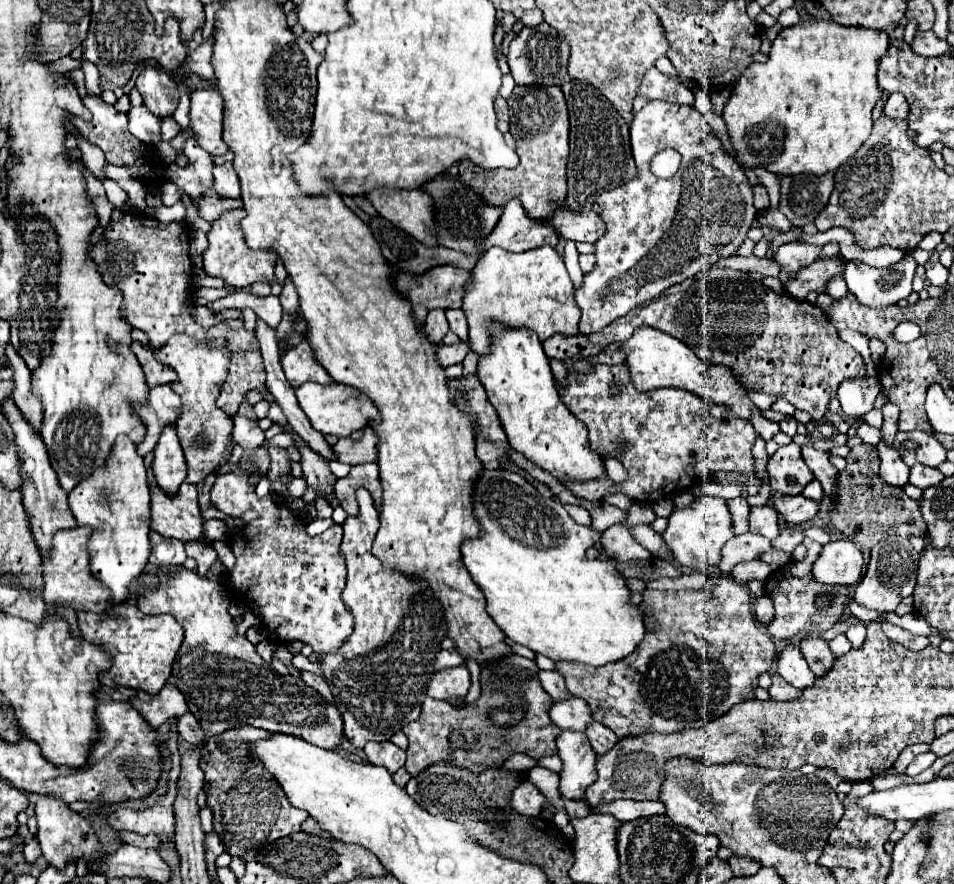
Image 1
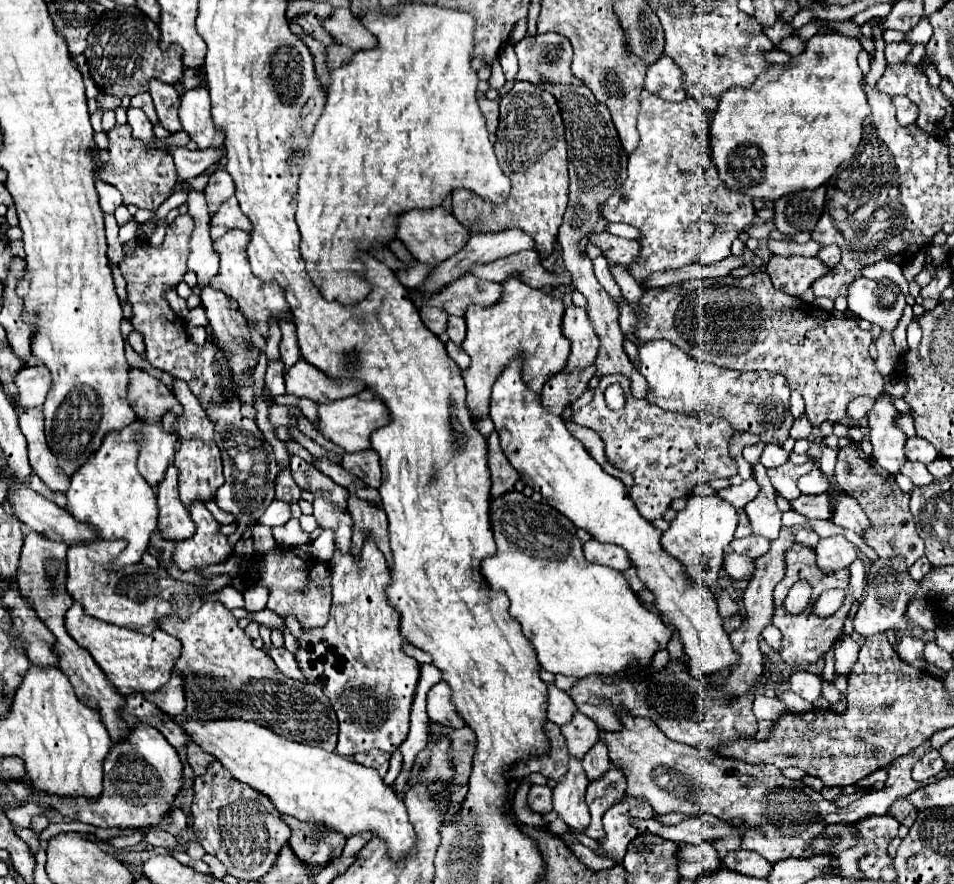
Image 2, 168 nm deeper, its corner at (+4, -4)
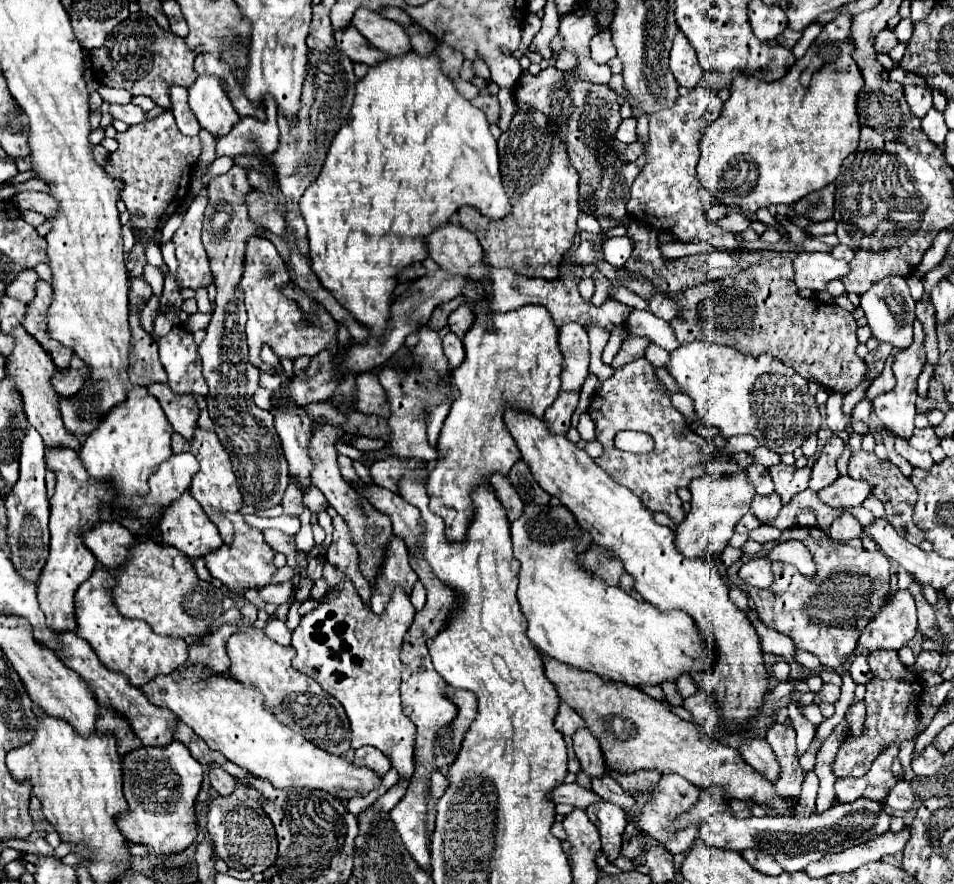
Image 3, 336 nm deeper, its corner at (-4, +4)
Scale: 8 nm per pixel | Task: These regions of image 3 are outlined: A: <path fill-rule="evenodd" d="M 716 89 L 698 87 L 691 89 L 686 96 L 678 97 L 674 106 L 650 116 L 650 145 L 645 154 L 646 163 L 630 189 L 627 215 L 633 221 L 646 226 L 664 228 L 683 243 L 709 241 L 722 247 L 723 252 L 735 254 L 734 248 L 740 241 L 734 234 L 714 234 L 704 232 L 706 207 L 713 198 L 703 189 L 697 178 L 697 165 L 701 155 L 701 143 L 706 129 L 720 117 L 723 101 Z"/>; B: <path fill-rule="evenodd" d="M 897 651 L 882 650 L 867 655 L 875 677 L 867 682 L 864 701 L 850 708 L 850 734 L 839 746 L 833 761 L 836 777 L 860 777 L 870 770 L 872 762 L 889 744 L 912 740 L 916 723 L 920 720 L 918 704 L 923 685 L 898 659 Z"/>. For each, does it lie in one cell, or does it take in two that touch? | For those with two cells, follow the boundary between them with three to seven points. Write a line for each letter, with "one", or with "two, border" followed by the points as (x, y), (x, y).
A: one
B: two, border (863, 702), (865, 712), (864, 729), (858, 736), (848, 738)

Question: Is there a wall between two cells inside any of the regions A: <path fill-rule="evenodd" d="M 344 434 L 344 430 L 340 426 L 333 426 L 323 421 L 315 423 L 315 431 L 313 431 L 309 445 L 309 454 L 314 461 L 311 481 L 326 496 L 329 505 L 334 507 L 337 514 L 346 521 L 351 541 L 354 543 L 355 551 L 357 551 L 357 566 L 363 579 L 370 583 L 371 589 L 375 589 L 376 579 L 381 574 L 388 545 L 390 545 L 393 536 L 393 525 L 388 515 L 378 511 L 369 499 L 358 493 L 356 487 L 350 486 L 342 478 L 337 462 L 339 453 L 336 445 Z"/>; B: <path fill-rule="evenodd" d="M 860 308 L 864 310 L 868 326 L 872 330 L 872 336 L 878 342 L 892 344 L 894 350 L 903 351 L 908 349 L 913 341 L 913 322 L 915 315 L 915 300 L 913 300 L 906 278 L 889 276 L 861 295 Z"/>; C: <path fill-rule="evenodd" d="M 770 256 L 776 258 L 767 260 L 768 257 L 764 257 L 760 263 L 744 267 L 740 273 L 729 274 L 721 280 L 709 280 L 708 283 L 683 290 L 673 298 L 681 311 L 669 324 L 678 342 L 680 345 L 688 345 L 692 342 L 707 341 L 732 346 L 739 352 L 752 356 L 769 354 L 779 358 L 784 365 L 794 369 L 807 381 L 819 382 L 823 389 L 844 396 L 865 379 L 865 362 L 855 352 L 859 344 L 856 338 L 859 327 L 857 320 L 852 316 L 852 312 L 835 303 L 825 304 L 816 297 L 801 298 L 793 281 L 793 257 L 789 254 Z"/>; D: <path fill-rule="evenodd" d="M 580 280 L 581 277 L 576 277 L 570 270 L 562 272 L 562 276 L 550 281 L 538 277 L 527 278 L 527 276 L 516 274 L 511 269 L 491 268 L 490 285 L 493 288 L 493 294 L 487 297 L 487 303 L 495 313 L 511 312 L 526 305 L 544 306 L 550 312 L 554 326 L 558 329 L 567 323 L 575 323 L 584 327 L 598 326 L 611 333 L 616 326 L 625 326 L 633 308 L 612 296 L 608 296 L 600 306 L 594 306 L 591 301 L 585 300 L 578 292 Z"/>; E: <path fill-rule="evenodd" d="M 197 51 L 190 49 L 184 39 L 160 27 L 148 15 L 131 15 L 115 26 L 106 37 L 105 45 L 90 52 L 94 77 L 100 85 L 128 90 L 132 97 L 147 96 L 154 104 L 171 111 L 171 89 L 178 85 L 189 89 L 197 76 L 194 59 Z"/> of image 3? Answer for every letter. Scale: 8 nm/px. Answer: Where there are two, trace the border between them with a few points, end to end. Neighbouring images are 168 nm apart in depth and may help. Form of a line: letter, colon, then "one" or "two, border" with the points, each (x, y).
A: one
B: one
C: one
D: one
E: one

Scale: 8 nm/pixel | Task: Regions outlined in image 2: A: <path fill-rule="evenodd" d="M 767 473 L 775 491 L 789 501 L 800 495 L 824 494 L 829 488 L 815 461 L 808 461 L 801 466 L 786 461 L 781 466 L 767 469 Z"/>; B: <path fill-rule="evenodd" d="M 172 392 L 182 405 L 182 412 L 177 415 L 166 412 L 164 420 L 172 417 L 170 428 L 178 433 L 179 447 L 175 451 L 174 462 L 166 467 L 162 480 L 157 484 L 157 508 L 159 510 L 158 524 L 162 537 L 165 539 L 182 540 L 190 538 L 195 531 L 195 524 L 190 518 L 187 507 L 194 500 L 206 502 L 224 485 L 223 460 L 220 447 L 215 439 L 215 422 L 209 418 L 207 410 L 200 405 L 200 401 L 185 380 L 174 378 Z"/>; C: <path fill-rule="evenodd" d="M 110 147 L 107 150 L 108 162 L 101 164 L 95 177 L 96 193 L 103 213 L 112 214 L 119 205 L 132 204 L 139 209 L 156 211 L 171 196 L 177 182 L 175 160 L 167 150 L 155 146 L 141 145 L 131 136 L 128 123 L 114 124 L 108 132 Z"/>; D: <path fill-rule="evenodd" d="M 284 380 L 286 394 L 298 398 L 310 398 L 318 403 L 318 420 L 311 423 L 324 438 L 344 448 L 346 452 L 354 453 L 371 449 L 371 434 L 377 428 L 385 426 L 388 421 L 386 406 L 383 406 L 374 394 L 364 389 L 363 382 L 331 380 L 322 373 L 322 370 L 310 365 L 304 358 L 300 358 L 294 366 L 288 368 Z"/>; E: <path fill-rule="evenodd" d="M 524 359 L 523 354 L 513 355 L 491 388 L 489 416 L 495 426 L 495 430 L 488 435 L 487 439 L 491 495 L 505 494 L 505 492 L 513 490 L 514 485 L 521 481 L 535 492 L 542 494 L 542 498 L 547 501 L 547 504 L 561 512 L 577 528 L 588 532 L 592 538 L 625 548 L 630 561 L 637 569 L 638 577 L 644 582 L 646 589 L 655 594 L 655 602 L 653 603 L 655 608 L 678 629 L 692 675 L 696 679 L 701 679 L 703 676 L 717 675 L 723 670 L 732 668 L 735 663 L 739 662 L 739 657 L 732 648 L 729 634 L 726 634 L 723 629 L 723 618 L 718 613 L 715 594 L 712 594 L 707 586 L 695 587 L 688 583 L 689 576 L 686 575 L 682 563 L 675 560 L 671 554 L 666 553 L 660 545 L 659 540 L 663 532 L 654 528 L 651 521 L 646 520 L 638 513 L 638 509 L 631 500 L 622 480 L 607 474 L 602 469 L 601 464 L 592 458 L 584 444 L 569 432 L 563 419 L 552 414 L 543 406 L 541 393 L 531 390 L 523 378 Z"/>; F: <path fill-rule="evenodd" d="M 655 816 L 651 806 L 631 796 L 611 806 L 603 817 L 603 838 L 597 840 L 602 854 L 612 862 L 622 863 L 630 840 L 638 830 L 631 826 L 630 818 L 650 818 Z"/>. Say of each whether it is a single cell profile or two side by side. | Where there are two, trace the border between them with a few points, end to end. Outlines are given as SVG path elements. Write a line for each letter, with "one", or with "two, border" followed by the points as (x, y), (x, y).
A: two, border (816, 464), (796, 481), (797, 488), (801, 494)
B: two, border (173, 462), (178, 472), (178, 496), (187, 506)
C: two, border (97, 175), (118, 191), (123, 202)
D: two, border (363, 388), (358, 393), (329, 402), (318, 403)
E: two, border (495, 428), (499, 438), (499, 446), (521, 480)
F: one

